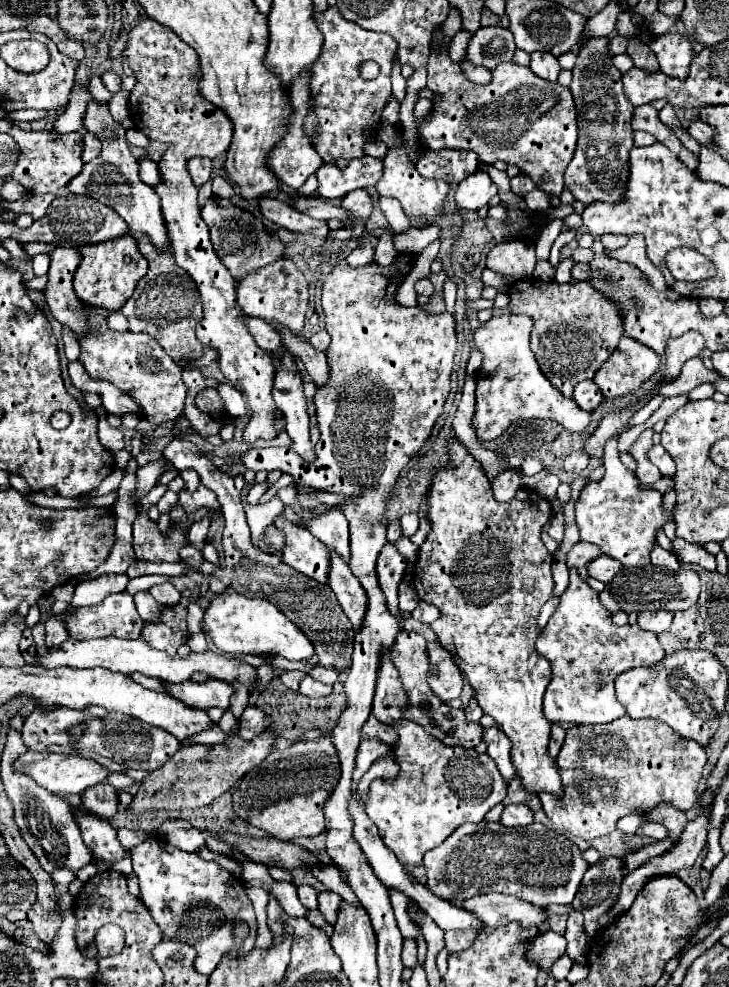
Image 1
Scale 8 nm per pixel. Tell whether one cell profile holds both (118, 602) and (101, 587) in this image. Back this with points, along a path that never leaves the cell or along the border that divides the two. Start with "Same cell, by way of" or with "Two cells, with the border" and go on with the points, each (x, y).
Two cells, with the border (76, 609), (99, 605), (109, 595), (122, 593), (126, 590)

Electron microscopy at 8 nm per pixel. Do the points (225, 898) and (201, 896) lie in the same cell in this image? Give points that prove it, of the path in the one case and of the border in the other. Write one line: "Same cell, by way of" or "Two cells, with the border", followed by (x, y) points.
Same cell, by way of (214, 894)

